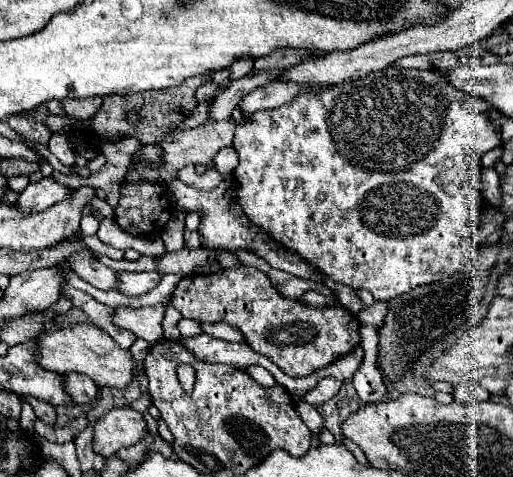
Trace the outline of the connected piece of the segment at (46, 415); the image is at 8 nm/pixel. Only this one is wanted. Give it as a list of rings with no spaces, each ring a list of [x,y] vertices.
[[[26,397],[26,401],[34,407],[34,413],[38,419],[42,419],[44,423],[54,423],[56,421],[56,413],[54,413],[54,407],[50,403],[44,403],[40,399],[34,399],[34,397]]]

